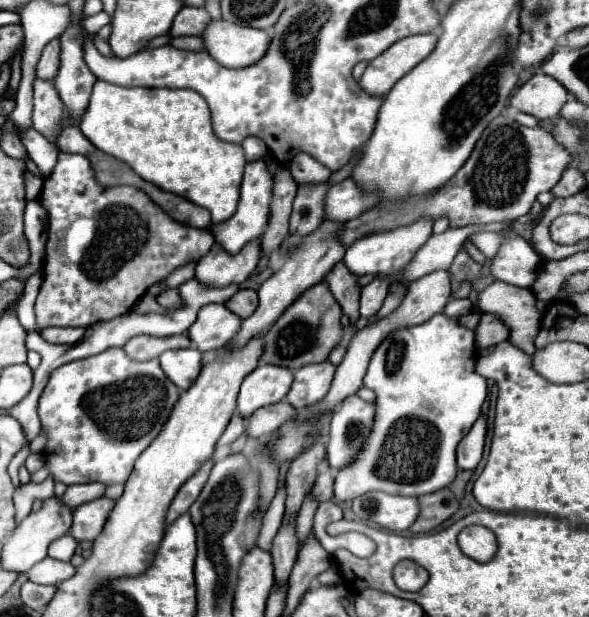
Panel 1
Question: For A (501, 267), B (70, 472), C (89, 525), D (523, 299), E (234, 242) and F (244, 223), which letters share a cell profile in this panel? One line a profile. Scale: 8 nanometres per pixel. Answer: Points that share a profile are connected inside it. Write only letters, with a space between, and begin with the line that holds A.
A
B
C
D
E F

